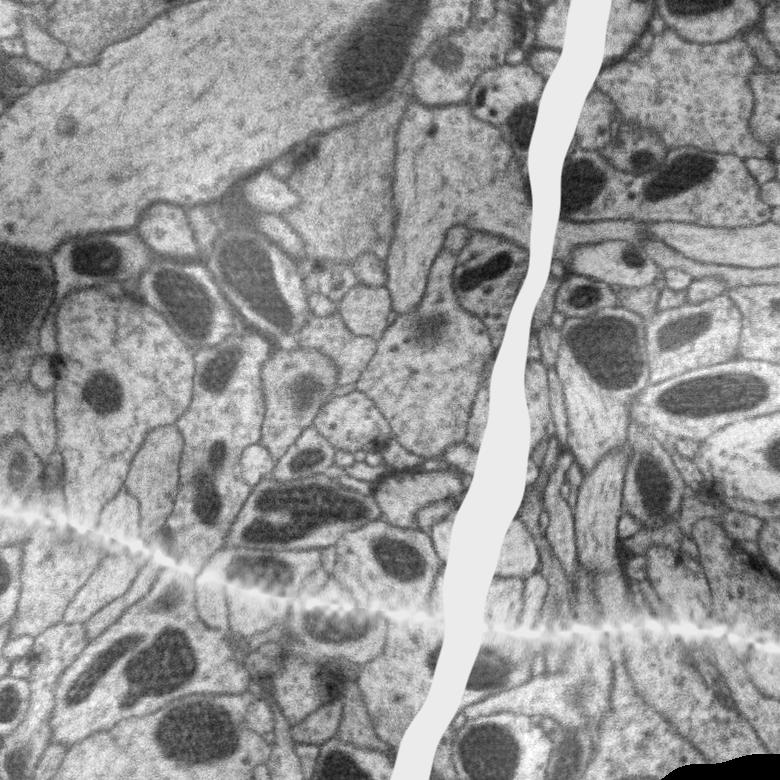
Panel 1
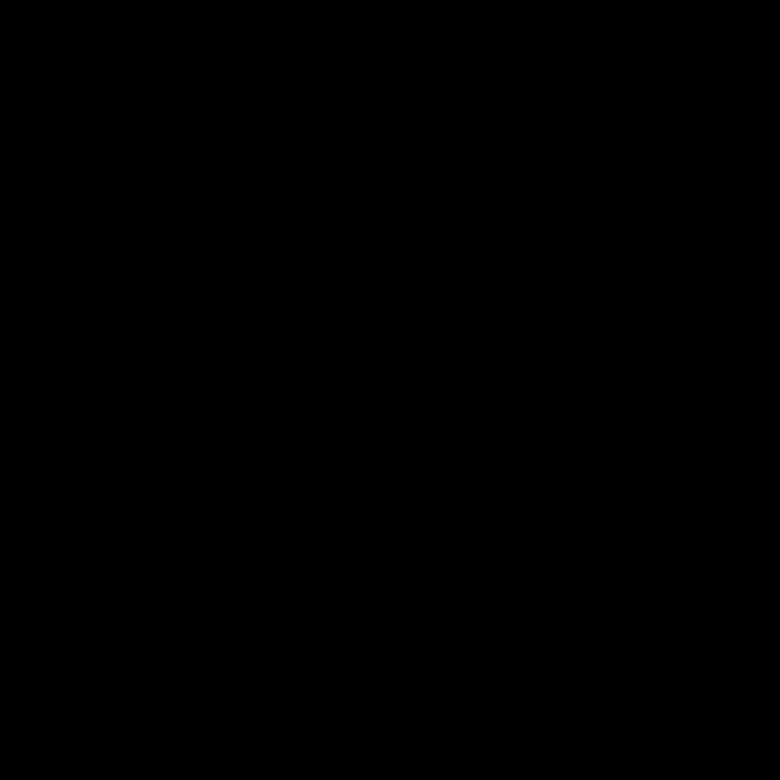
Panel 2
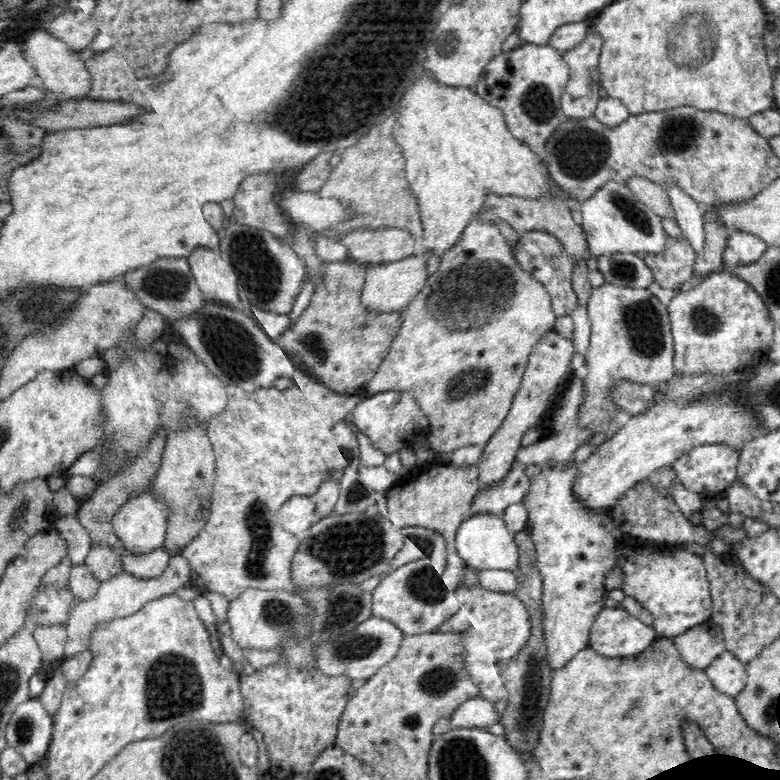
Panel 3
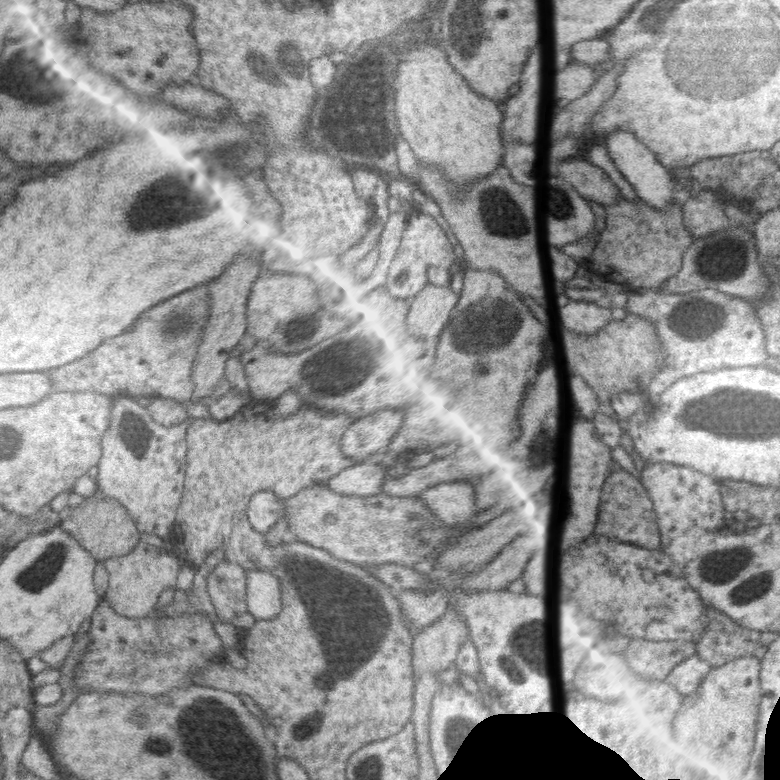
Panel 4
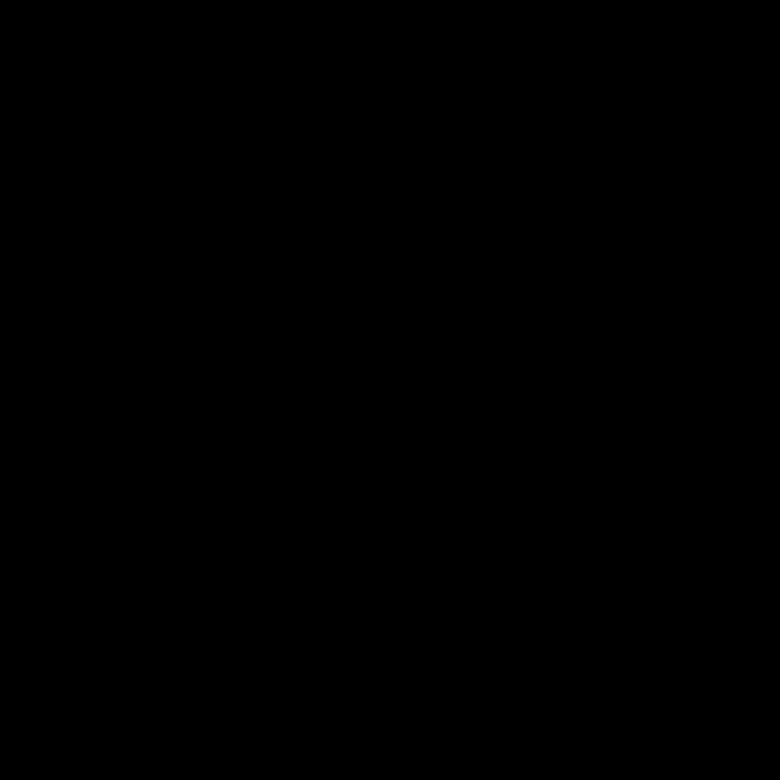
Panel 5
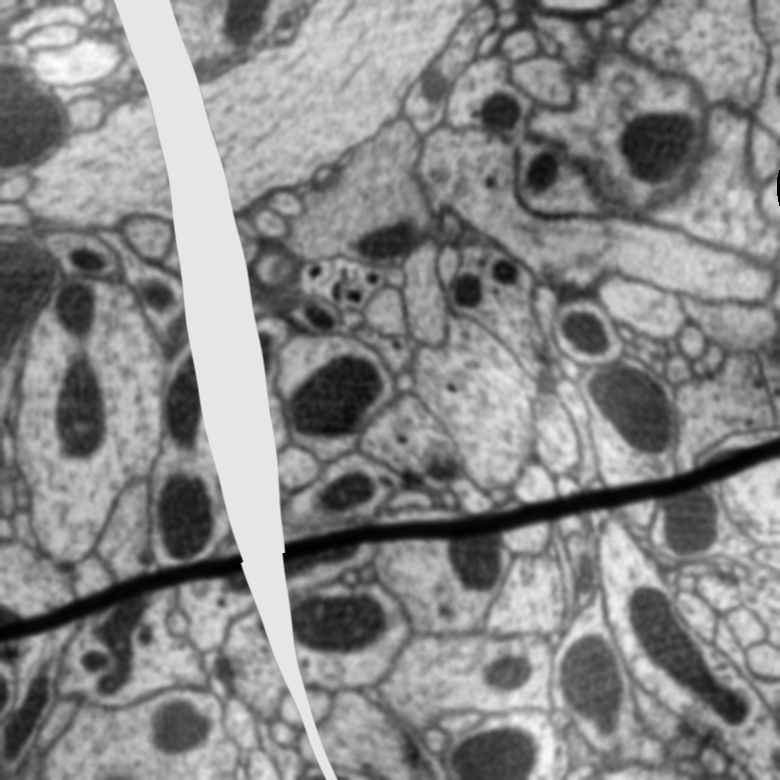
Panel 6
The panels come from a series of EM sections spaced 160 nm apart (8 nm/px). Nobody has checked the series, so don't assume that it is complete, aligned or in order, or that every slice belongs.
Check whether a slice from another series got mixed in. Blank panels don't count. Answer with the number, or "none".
none

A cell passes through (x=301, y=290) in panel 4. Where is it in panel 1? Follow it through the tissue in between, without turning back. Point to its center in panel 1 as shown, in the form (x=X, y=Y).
(x=167, y=230)

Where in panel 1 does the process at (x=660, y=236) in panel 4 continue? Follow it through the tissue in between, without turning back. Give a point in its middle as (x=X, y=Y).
(x=642, y=301)

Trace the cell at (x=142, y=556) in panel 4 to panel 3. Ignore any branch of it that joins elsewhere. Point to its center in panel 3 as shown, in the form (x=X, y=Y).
(x=123, y=595)

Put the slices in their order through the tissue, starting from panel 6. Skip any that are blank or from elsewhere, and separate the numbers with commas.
6, 1, 3, 4

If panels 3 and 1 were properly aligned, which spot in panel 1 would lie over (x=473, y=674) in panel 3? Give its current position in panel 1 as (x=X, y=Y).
(x=503, y=663)

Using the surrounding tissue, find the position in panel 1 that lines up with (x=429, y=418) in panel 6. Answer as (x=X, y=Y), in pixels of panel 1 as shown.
(x=374, y=405)

